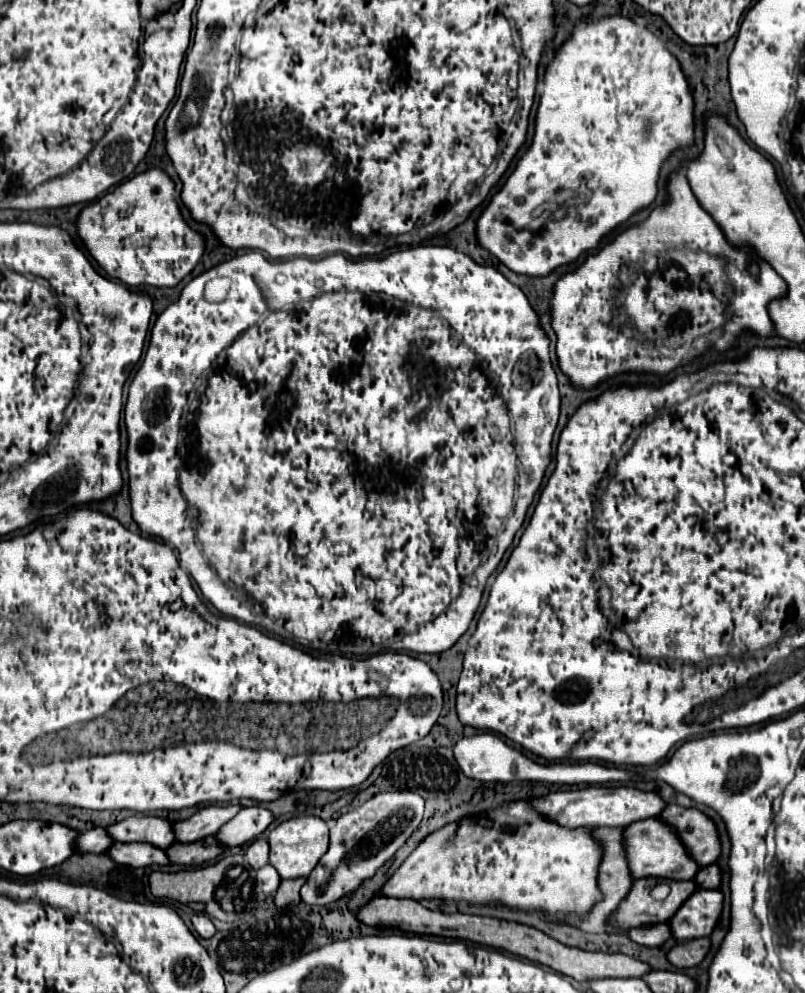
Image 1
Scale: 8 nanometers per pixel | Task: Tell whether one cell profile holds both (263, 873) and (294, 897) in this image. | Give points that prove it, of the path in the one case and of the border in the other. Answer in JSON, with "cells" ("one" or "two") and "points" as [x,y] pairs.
{"cells":"two","points":[[272,899],[273,895],[275,895],[275,893],[278,891],[279,885],[281,884],[281,879]]}

